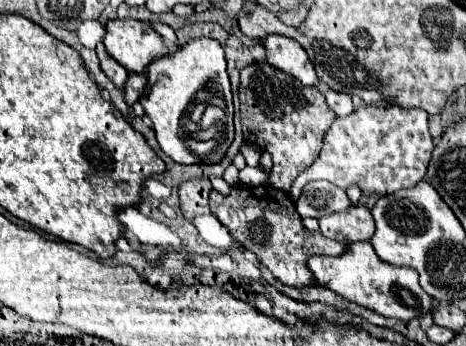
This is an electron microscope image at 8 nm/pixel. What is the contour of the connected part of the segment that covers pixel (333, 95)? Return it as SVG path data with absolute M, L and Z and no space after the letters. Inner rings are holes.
M326 91L326 103L338 117L346 117L352 113L352 97L346 93Z

